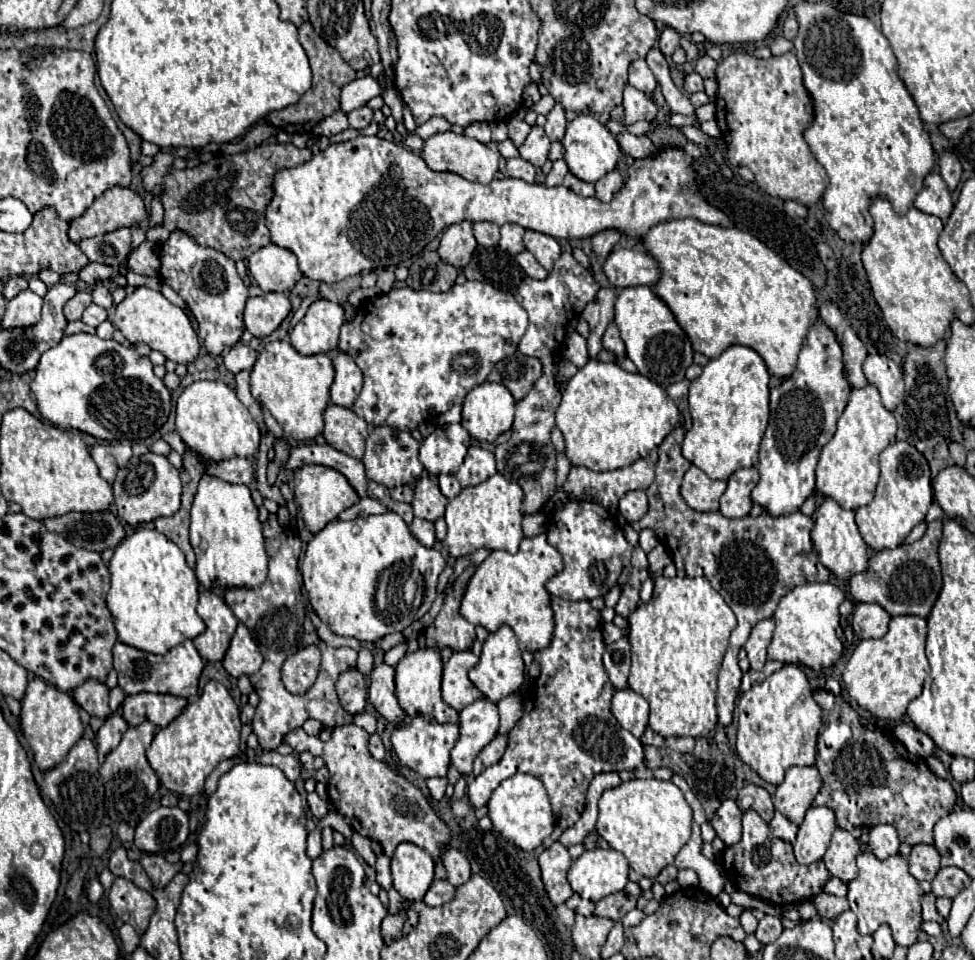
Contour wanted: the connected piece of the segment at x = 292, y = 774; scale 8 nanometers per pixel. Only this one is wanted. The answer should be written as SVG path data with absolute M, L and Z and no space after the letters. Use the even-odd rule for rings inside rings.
M272 750L272 752L264 752L264 754L260 756L260 762L280 768L290 782L294 782L294 780L300 776L300 760L298 760L298 756L294 756L294 754L284 756L284 754L278 754L276 750Z

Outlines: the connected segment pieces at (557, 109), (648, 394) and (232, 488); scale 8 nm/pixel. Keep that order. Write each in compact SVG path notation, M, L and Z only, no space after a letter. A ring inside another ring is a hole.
M556 104L546 118L548 118L548 122L546 122L546 126L544 126L546 136L548 136L552 142L554 142L554 140L562 140L562 138L564 138L564 130L566 130L564 108L562 108L560 104Z
M590 360L566 384L556 410L556 426L564 434L568 460L572 466L584 466L592 472L624 468L638 458L646 458L672 432L678 420L676 404L656 382L642 374L630 374L616 362L596 360Z
M204 474L190 508L190 542L196 552L196 578L204 588L212 588L214 584L222 588L252 588L260 586L268 574L262 526L248 486L228 484Z

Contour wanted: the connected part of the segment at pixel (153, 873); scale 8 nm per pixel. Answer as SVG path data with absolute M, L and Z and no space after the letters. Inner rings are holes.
M144 854L140 858L140 864L144 866L146 874L150 876L150 880L154 882L156 888L164 888L174 874L178 874L184 866L184 862L176 862L176 864L170 864L164 856L160 854Z

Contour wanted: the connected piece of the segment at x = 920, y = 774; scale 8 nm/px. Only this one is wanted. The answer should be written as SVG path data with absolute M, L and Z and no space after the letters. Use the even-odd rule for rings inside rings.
M818 688L818 690L814 690L814 698L816 698L816 702L818 702L820 706L822 706L822 710L824 710L824 722L842 722L842 724L848 724L848 726L850 726L850 730L852 730L852 738L850 738L850 740L848 740L848 742L846 742L846 744L842 746L842 750L840 750L840 754L838 754L838 756L836 756L836 758L834 758L832 762L816 762L816 768L818 768L818 772L820 772L820 776L822 776L822 790L820 790L820 794L816 796L816 800L814 800L814 806L826 806L826 808L832 808L832 810L836 812L836 824L838 824L840 828L844 828L844 830L848 830L848 832L850 832L852 828L856 828L856 826L860 826L860 828L872 828L872 826L878 826L878 824L892 824L892 826L894 826L894 828L898 830L898 836L900 836L900 842L906 842L906 844L910 844L910 846L914 846L914 844L932 844L932 842L934 842L934 834L932 834L932 828L934 828L934 824L936 824L936 822L940 820L940 818L944 818L944 816L948 816L948 814L952 812L952 806L954 806L954 802L956 802L956 792L954 792L954 788L952 788L952 784L950 784L948 780L944 780L944 778L938 778L938 776L936 776L936 774L934 774L934 772L932 772L932 770L928 768L928 764L926 764L926 760L924 760L924 758L920 758L920 756L916 756L916 754L912 754L912 752L908 752L908 750L906 750L906 748L904 748L904 746L902 746L902 744L900 744L900 742L898 742L898 740L896 740L896 738L892 736L892 730L886 730L886 728L882 728L882 730L880 730L880 728L878 728L876 724L870 724L870 726L864 726L864 724L860 722L860 718L862 718L862 716L860 716L860 714L858 714L858 712L856 712L856 710L854 710L854 708L852 708L852 706L850 706L850 704L848 704L848 702L846 702L844 698L842 698L842 696L834 696L834 694L830 694L830 692L826 692L826 690L822 690L822 688ZM886 742L898 742L898 754L892 754L892 756L890 756L890 754L882 754L882 746L884 746Z

